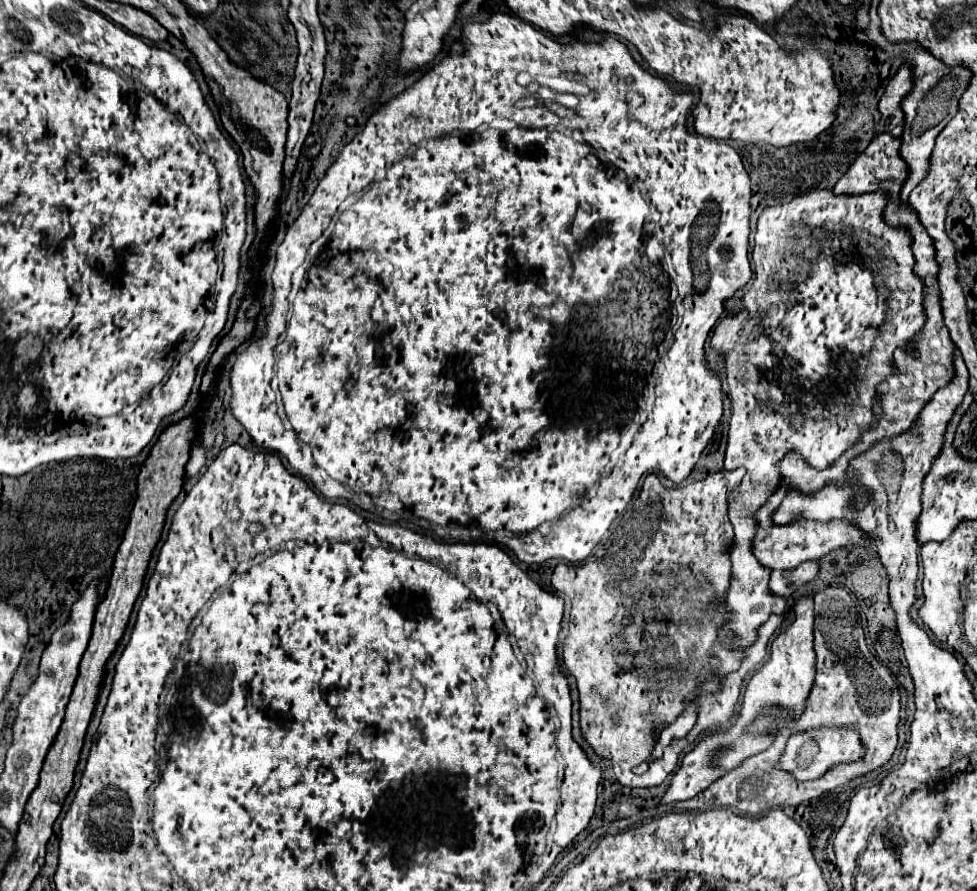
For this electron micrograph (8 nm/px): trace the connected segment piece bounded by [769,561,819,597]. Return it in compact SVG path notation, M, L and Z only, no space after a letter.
M807 561L807 563L797 565L795 569L773 571L771 581L769 581L769 589L777 595L791 597L791 593L795 589L799 589L801 585L813 581L817 575L819 575L819 563L817 561Z

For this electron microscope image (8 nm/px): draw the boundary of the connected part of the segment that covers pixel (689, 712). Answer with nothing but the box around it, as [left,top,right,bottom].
[653,705,697,757]

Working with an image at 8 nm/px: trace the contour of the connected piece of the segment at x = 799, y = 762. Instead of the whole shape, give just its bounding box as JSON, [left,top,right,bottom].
[779,729,863,781]

